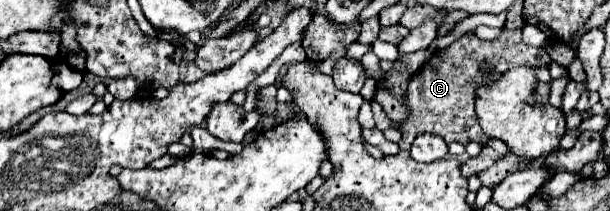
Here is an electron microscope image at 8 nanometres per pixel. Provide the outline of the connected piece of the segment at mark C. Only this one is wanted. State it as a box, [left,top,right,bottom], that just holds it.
[398,29,552,151]

